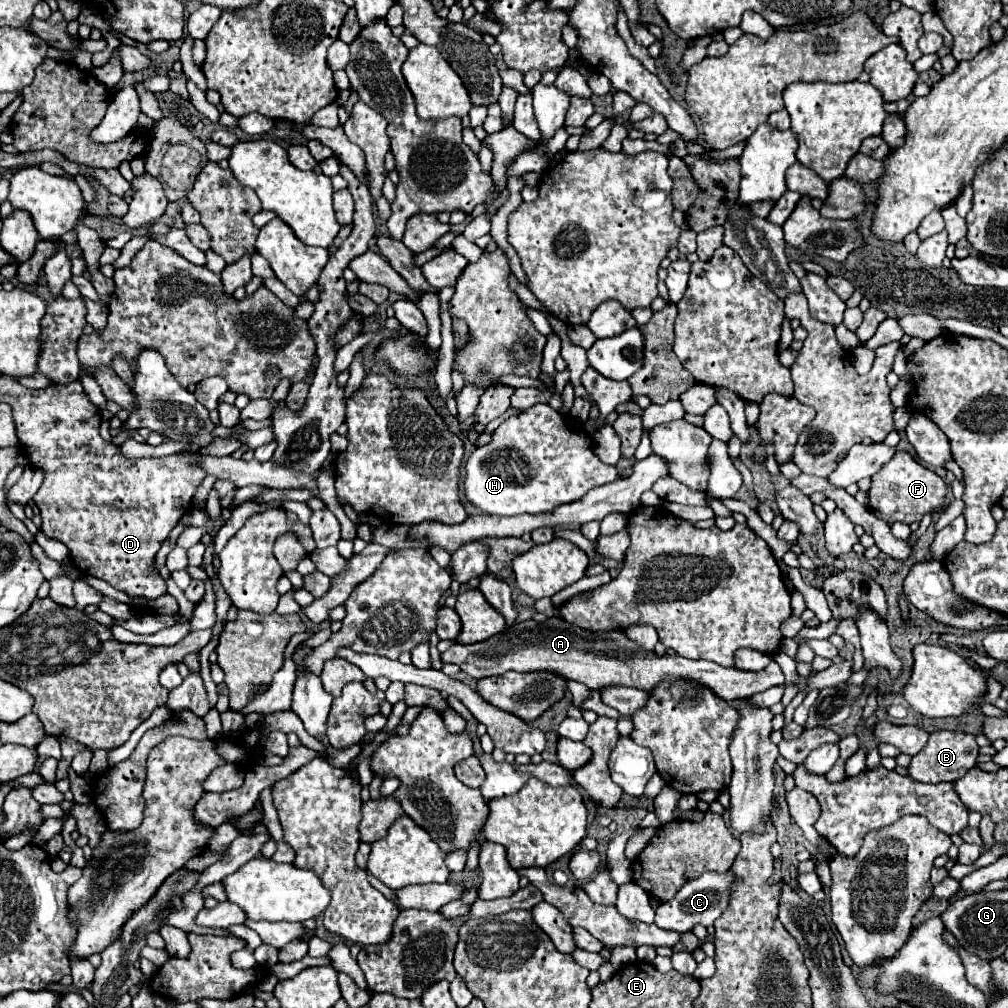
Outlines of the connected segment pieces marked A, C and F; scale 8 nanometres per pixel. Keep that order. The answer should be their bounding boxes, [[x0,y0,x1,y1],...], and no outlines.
[[440,618,784,700],[654,870,734,932],[868,450,946,524]]

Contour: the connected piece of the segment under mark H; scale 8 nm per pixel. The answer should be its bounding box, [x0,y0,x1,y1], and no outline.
[466,404,618,516]

